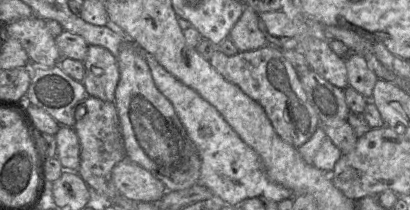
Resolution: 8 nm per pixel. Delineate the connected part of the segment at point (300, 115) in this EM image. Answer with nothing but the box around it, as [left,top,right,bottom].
[209,45,321,148]

